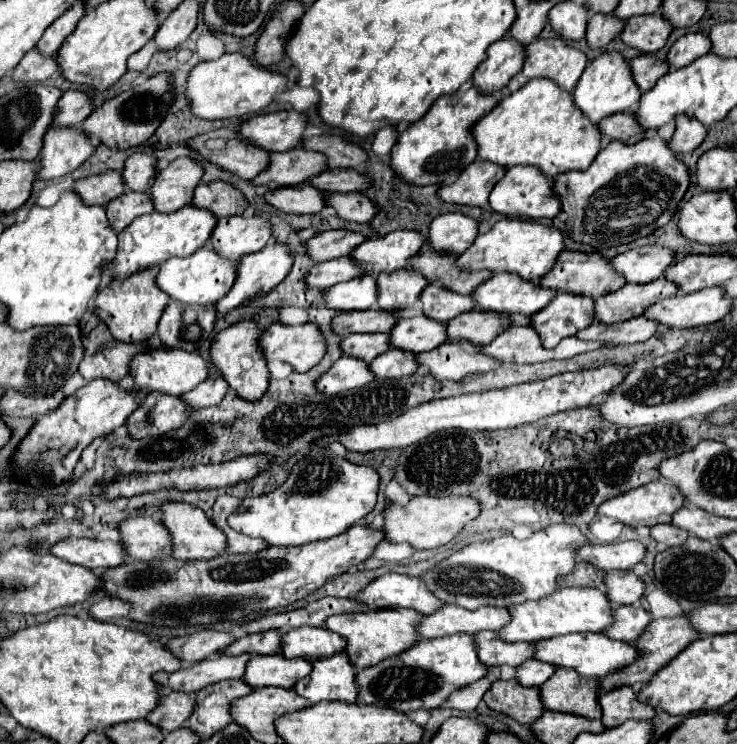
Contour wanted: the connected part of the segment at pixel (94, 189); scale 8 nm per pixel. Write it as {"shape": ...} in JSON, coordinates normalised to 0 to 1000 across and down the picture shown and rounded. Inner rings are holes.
{"shape":[[[163,233],[147,235],[122,235],[100,243],[98,257],[109,262],[117,276],[144,276],[168,259],[168,243]]]}

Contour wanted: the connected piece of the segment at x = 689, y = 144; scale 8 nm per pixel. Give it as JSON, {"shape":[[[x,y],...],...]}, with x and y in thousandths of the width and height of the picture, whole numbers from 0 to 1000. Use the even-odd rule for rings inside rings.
{"shape":[[[923,155],[917,160],[917,176],[915,176],[912,187],[906,190],[906,198],[915,203],[917,211],[923,211],[928,206],[939,206],[944,198],[953,195],[953,190],[958,187],[958,179],[961,176],[958,176],[958,171],[953,171],[953,165]]]}

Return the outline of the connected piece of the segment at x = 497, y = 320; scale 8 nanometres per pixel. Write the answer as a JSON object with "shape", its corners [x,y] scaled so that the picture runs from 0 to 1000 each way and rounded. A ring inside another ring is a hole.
{"shape":[[[632,418],[613,431],[608,431],[608,456],[611,458],[638,458],[643,464],[659,464],[681,440],[692,434],[692,426],[665,423],[662,418]]]}

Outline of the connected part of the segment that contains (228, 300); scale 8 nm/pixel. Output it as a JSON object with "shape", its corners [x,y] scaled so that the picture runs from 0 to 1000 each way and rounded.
{"shape":[[[364,327],[355,337],[350,340],[342,340],[342,343],[334,343],[323,351],[323,370],[320,370],[320,378],[318,378],[318,386],[312,388],[309,397],[304,397],[293,413],[296,413],[296,429],[301,429],[304,423],[309,423],[318,413],[345,402],[345,399],[358,399],[364,397],[377,380],[385,378],[385,372],[391,370],[396,359],[396,343],[393,343],[393,335],[388,329],[380,329],[380,327]]]}

